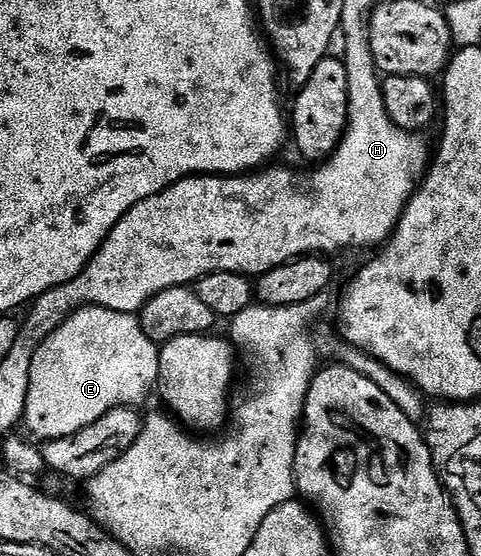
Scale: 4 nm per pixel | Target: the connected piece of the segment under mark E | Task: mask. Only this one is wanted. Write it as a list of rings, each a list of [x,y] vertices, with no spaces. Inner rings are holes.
[[[100,306],[79,308],[65,319],[55,334],[46,338],[39,350],[35,350],[25,403],[24,427],[29,427],[30,432],[44,442],[75,434],[113,408],[139,406],[156,387],[159,364],[160,347],[147,338],[140,319],[134,313],[107,310]]]

